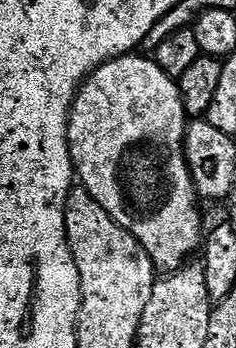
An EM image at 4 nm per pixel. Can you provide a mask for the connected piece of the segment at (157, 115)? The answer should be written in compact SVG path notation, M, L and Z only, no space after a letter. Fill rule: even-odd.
M138 53L123 55L121 59L113 59L103 67L95 69L88 76L82 88L78 91L78 96L74 98L74 107L70 110L70 124L68 125L68 141L70 142L70 156L74 162L74 169L81 186L88 189L88 193L93 197L108 214L115 219L120 226L128 229L140 245L152 257L155 268L159 272L174 271L194 250L196 252L203 246L204 231L202 233L202 211L198 208L200 196L198 190L194 188L190 166L186 163L186 129L188 126L188 116L185 111L185 105L179 91L179 84L165 75L154 63L153 58L146 57L141 59Z

